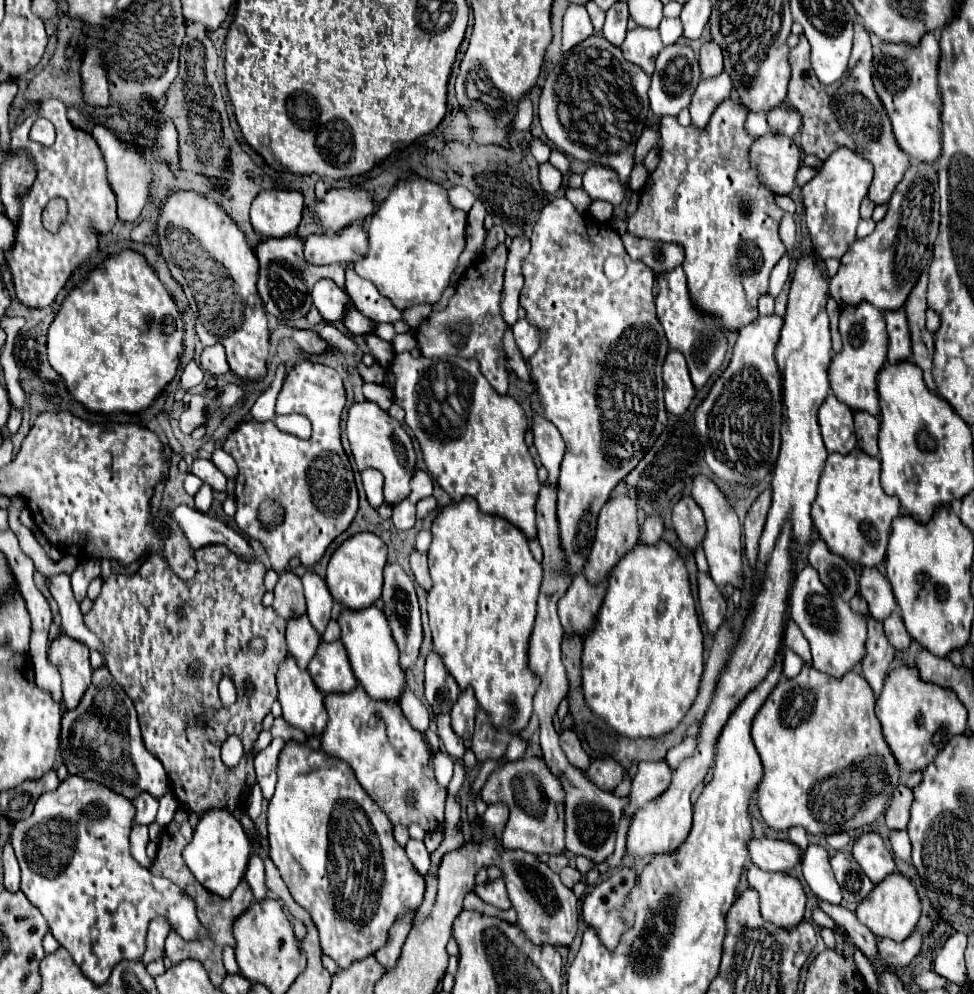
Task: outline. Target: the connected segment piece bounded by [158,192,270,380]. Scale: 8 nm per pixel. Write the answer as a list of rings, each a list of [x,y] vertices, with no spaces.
[[[176,192],[172,194],[158,218],[158,238],[164,248],[164,256],[172,274],[182,282],[186,296],[190,300],[190,308],[196,316],[196,334],[204,346],[212,346],[216,342],[224,344],[230,370],[248,380],[258,380],[266,374],[266,360],[270,350],[270,332],[266,324],[266,312],[262,300],[256,290],[258,280],[258,260],[254,250],[248,246],[244,232],[222,212],[216,204],[210,204],[204,196],[194,192]]]

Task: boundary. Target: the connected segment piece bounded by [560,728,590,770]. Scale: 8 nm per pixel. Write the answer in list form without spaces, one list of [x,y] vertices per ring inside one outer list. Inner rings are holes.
[[[570,728],[564,730],[560,734],[560,746],[562,746],[562,752],[566,754],[566,758],[568,758],[568,762],[572,766],[586,770],[586,764],[590,762],[590,756],[584,752],[582,742],[580,742],[576,730],[570,730]]]

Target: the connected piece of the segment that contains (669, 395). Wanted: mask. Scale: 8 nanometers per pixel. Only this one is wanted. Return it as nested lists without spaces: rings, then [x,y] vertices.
[[[670,350],[664,366],[662,366],[662,374],[664,374],[664,402],[666,402],[666,410],[672,414],[684,414],[686,408],[690,406],[696,390],[694,384],[690,380],[690,372],[686,366],[686,360],[682,356],[680,350]]]

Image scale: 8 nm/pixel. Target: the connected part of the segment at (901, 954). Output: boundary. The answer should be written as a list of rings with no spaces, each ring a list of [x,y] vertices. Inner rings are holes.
[[[914,930],[904,942],[894,942],[890,938],[882,938],[878,940],[878,952],[882,952],[882,960],[886,960],[886,964],[890,966],[908,966],[922,950],[922,942],[924,942],[924,934],[920,930]]]

